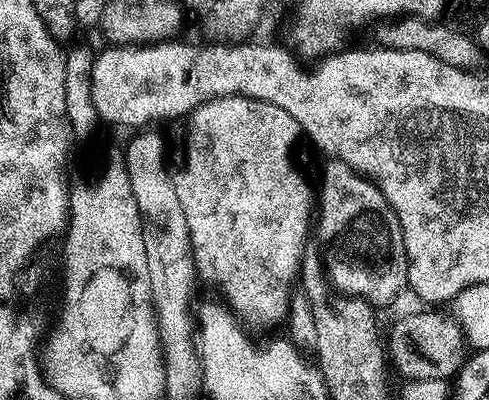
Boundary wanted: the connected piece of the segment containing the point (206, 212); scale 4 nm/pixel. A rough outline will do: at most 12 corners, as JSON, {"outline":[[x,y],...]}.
{"outline":[[241,95],[191,112],[172,175],[201,284],[276,327],[314,187],[301,127]]}

